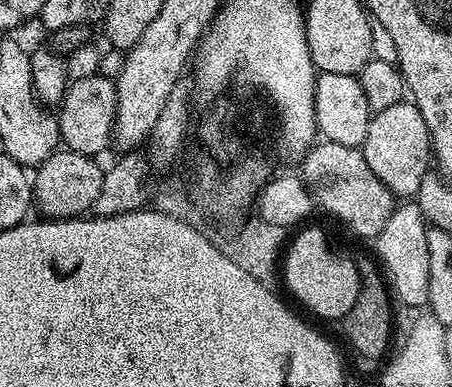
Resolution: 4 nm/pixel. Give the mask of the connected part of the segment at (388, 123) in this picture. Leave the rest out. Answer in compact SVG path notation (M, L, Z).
M410 100L372 113L369 132L365 132L361 149L373 176L377 176L377 180L381 180L381 184L385 184L385 188L389 188L389 192L399 200L414 199L423 178L433 166L429 128L425 128L425 119Z

